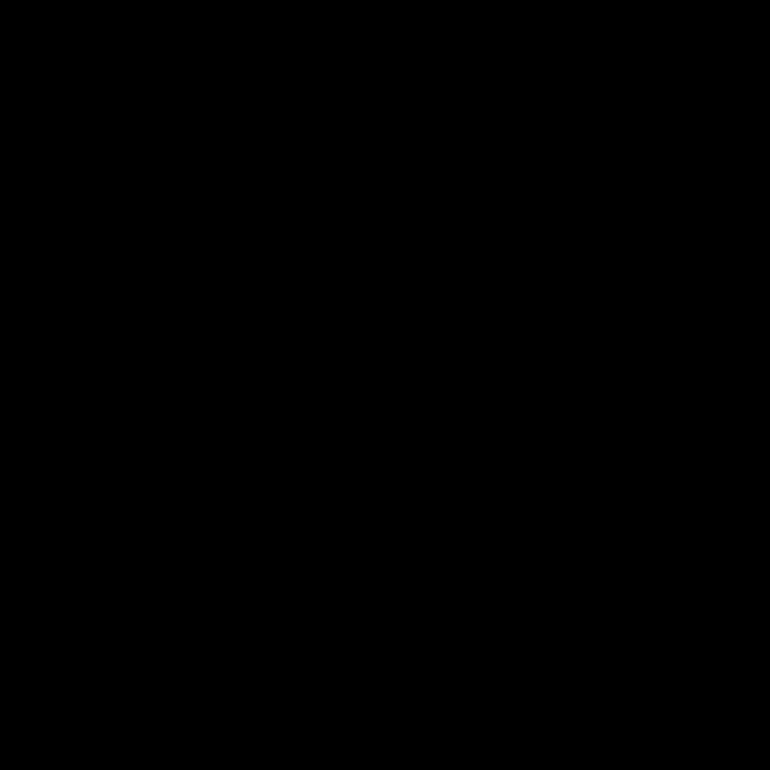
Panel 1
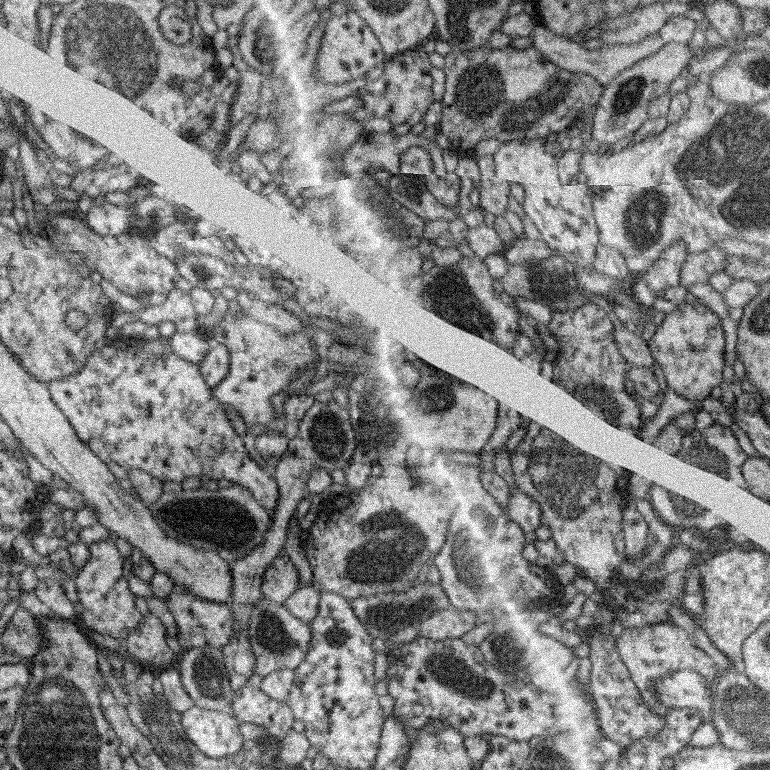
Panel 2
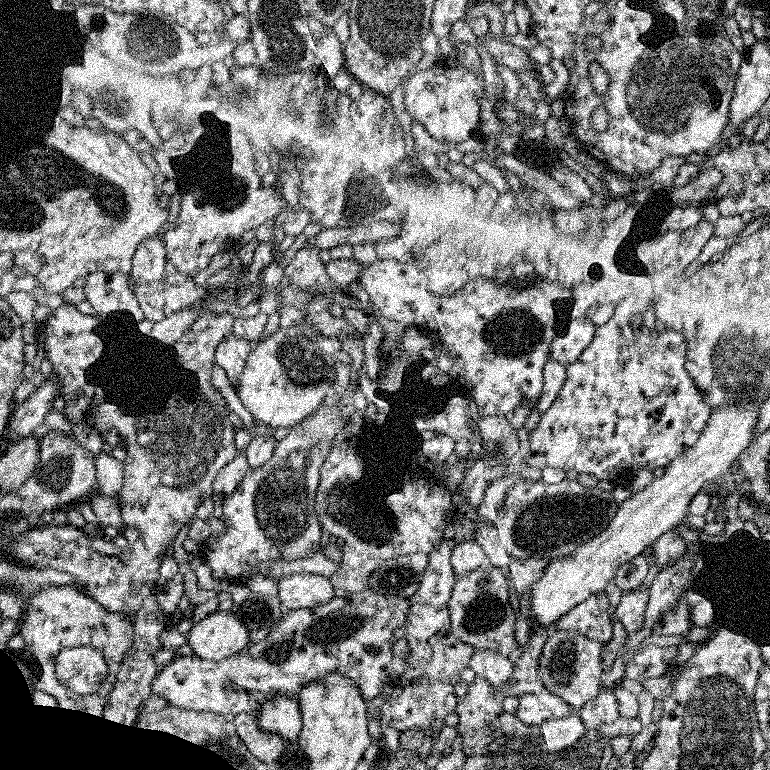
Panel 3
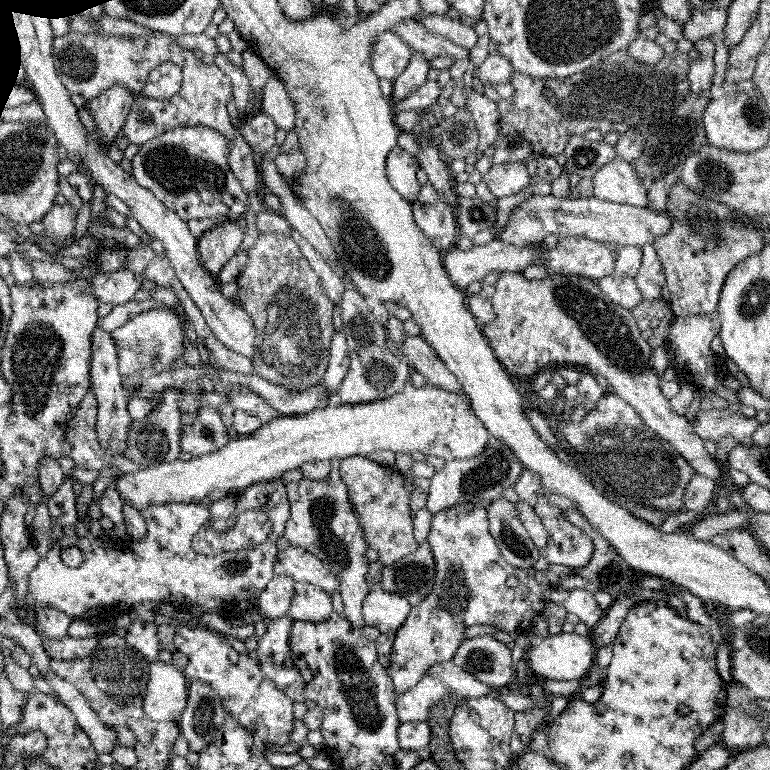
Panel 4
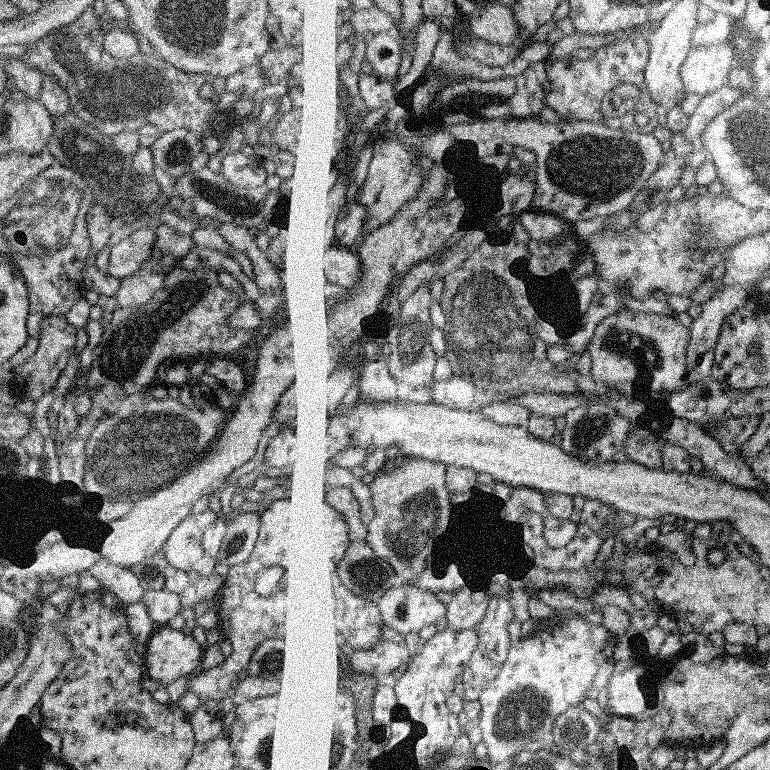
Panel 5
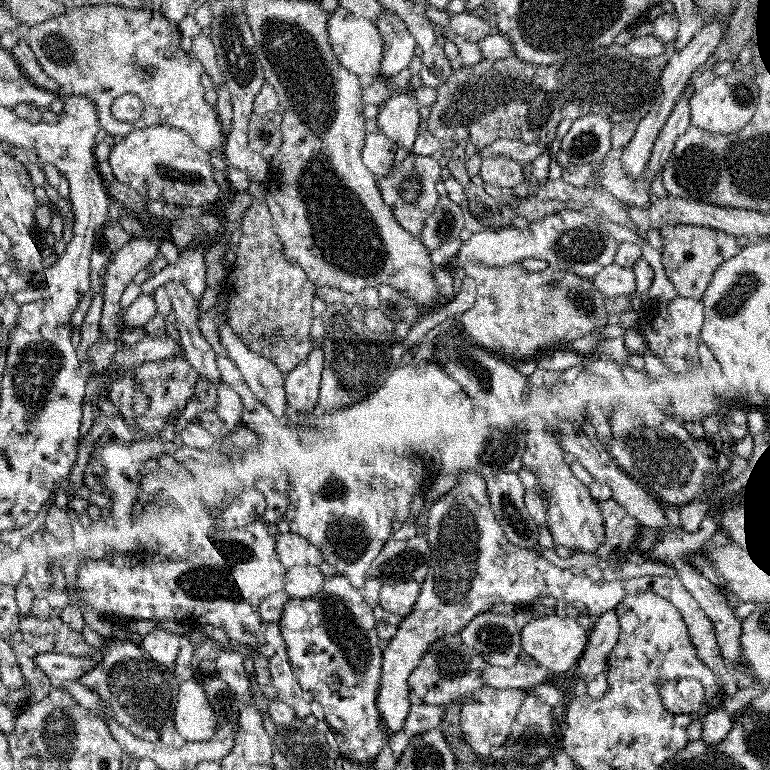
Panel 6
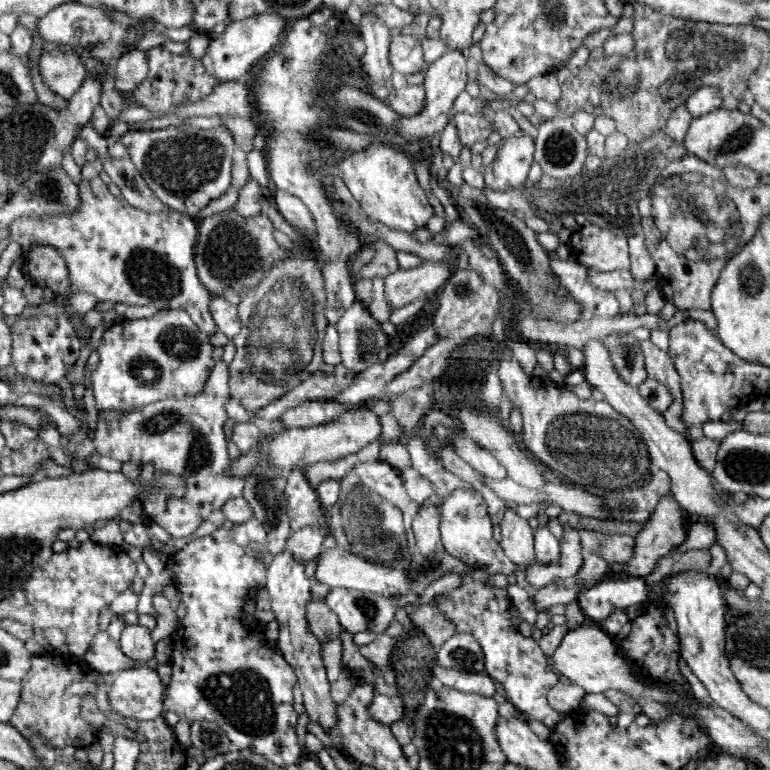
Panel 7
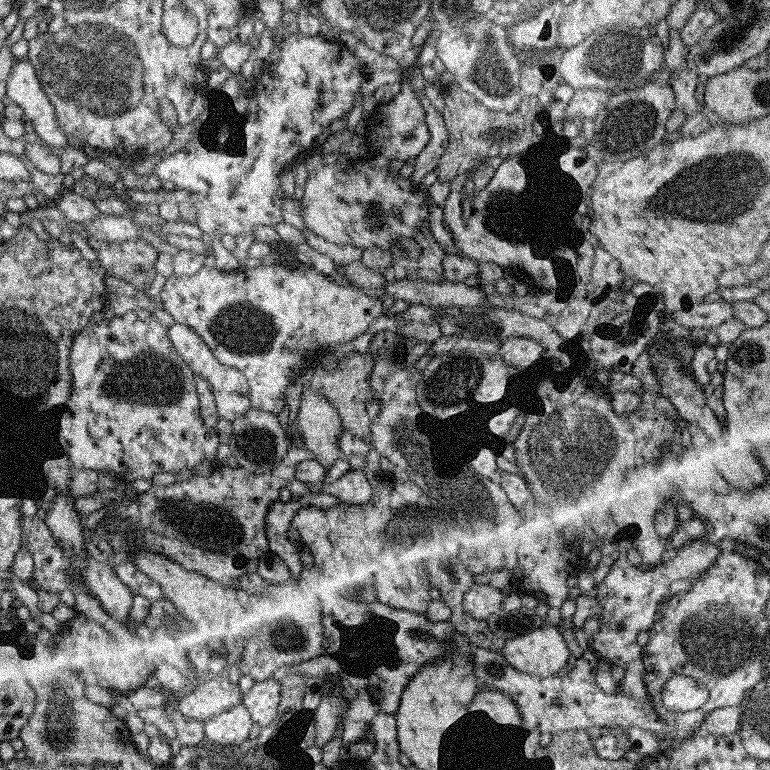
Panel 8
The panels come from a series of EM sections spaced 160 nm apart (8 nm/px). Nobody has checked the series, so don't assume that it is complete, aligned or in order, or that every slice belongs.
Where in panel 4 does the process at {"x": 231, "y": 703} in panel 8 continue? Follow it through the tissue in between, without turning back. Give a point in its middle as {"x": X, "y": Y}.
{"x": 273, "y": 651}

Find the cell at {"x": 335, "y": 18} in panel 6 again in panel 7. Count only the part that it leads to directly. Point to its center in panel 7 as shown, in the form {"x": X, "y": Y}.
{"x": 406, "y": 56}

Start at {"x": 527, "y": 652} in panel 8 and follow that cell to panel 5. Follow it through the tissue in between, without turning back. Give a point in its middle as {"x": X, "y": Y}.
{"x": 168, "y": 655}

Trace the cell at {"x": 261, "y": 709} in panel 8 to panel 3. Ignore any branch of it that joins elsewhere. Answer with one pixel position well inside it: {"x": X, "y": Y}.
{"x": 495, "y": 669}

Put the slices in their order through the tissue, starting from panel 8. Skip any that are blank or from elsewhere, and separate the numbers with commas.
8, 3, 2, 6, 4, 5, 7

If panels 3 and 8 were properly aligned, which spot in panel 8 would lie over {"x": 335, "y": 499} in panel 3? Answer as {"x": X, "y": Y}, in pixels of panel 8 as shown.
{"x": 409, "y": 520}

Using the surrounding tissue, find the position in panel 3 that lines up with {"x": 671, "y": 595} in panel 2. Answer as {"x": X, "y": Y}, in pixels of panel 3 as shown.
{"x": 80, "y": 569}

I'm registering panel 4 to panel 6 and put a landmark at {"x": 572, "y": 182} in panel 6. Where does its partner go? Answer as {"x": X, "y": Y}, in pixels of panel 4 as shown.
{"x": 590, "y": 194}

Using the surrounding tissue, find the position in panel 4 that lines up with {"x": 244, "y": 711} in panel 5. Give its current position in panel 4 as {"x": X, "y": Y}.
{"x": 497, "y": 712}

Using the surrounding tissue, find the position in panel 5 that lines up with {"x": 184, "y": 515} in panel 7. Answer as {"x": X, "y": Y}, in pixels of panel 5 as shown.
{"x": 604, "y": 516}

